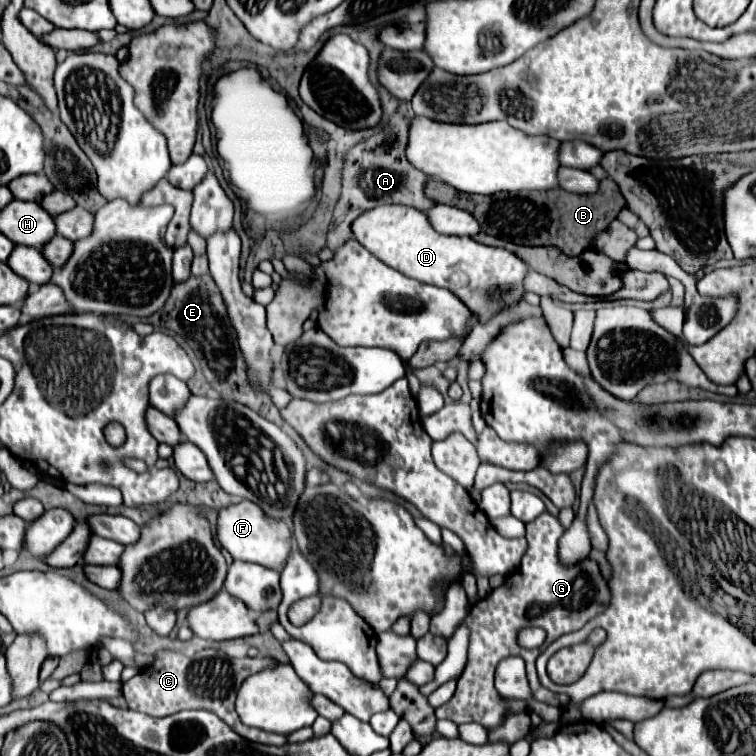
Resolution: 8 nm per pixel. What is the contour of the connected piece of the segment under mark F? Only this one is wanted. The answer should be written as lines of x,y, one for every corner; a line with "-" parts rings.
242,501
238,505
226,507
224,511
218,513
218,539
222,547
236,559
236,561
252,561
276,571
282,571
284,561
290,553
290,543
288,543
290,531
284,521
274,521
268,519
258,505
252,501

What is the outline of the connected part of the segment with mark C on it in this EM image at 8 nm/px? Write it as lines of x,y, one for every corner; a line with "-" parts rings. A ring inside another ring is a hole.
204,649
192,657
182,655
178,651
158,651
156,661
152,665
148,665
130,681
124,683
124,697
126,697
128,709
140,711
152,717
166,717
184,709
208,709
248,741
266,743
266,745
284,745
288,741
286,735
262,731
256,727
246,727
244,723
240,723
240,717
236,715
236,709
234,709
236,693
244,683
244,679
262,669
276,667
276,665
278,661
272,657
234,659
234,657
226,657
226,653
218,649
-
204,695
224,695
224,697
204,697

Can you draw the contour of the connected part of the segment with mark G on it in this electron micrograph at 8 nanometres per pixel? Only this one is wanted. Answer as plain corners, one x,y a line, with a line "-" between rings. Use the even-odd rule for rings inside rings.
542,513
540,517
536,517
532,523
526,525
525,538
528,539
528,551
526,555
522,557
520,562
520,571
512,573
506,577
506,581
492,590
491,593
479,600
476,604
470,607
470,613
464,617
462,625
466,625
470,629
470,645
468,645
468,661
466,661
466,669
462,673
462,677
458,679
458,687
456,687
456,693
454,697
444,703
442,707
436,709
436,717
438,719
450,719
454,721
456,725
464,725
464,723
480,723
482,727
486,729
496,729
492,731
492,741
508,741
510,745
516,743
518,739
526,737
530,733
530,715
528,715
528,703
526,701
520,701
520,699
504,699
496,687
494,687
494,669
498,665
500,659
508,657
508,655
520,655
524,661
526,661
526,673
528,673
528,683
530,683
530,689
532,689
532,695
536,701
542,701
542,703
548,703
548,705
554,705
554,707
564,707
568,705
568,695
562,695
562,693
552,693
548,691
536,677
536,667
534,667
534,661
536,657
542,653
542,649
546,645
550,645
554,639
558,639
560,635
564,633
572,633
572,631
578,631
582,629
590,619
594,619
596,615
600,615
604,609
606,609
606,603
602,603
600,599
608,599
610,601
610,587
608,587
608,581
602,577
600,573
600,567
594,559
586,557
582,559
580,563
572,565
572,567
566,567
560,557
558,557
558,541
560,537
564,535
564,527
560,523
560,519
556,519
554,515
550,513
-
524,627
542,627
546,631
546,641
536,647
536,649
524,649
520,647
518,643
518,633
524,629

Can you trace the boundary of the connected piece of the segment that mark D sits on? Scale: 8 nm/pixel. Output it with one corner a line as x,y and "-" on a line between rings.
374,207
352,223
352,231
354,237
386,265
416,281
452,291
478,317
480,323
490,321
504,309
504,305
514,305
524,299
524,279
530,271
528,263
506,249
488,247
470,237
440,235
432,229
428,215
414,207

